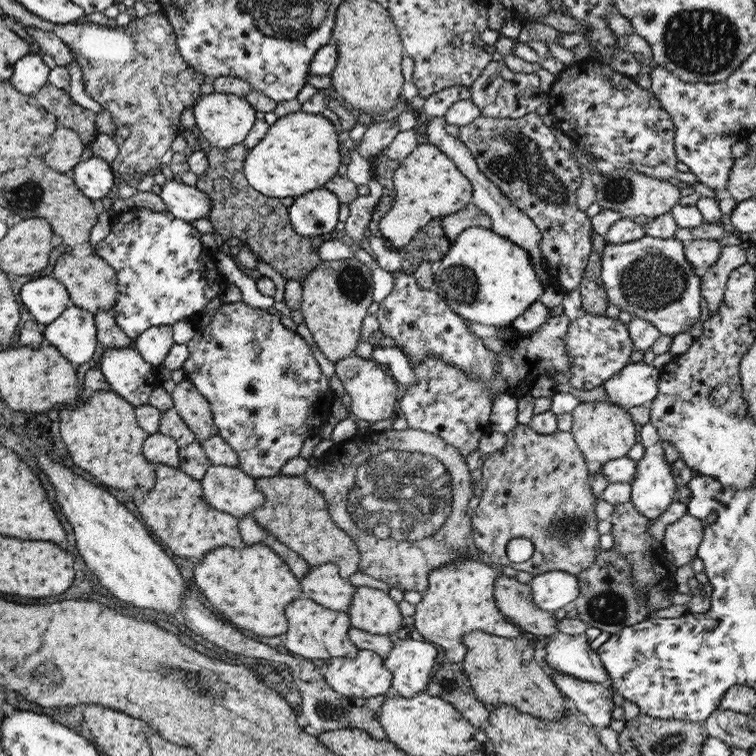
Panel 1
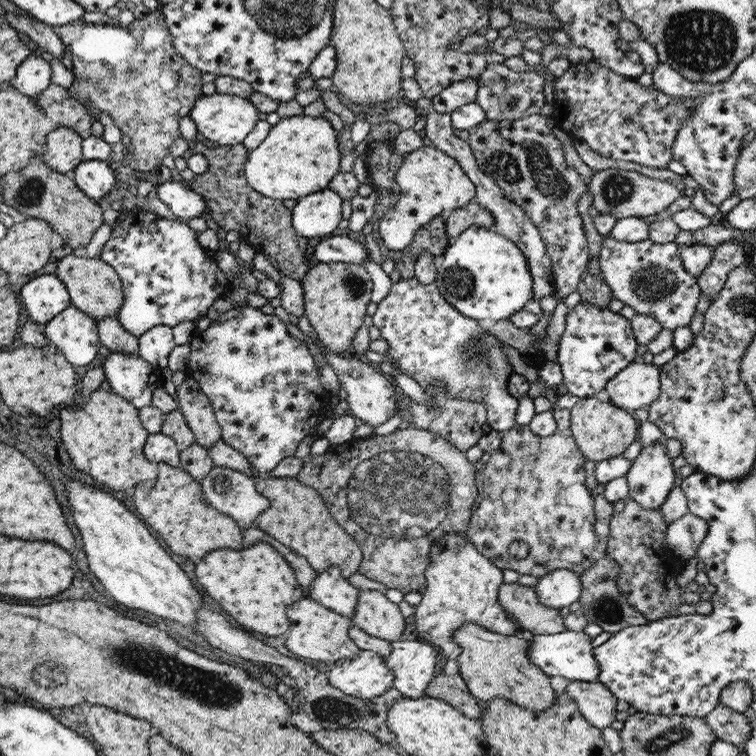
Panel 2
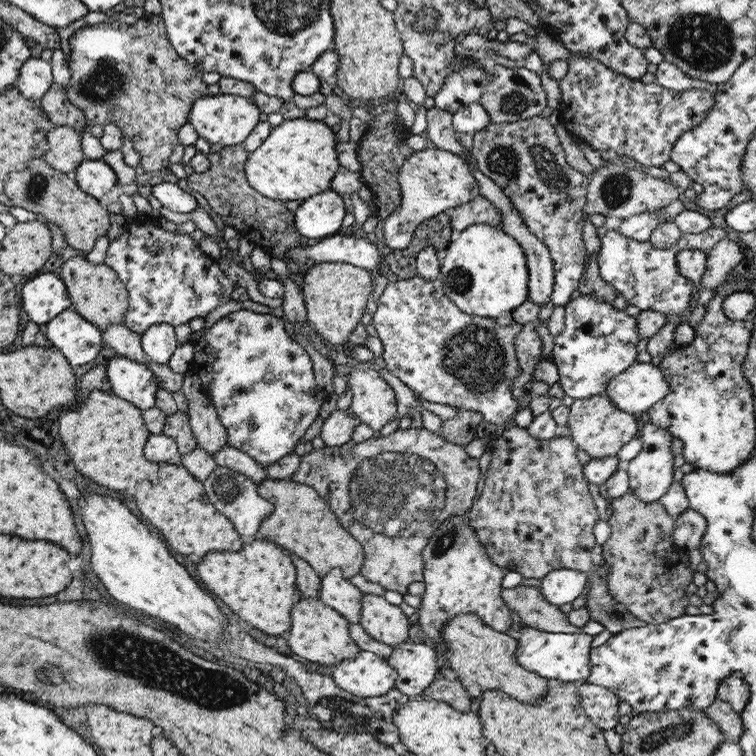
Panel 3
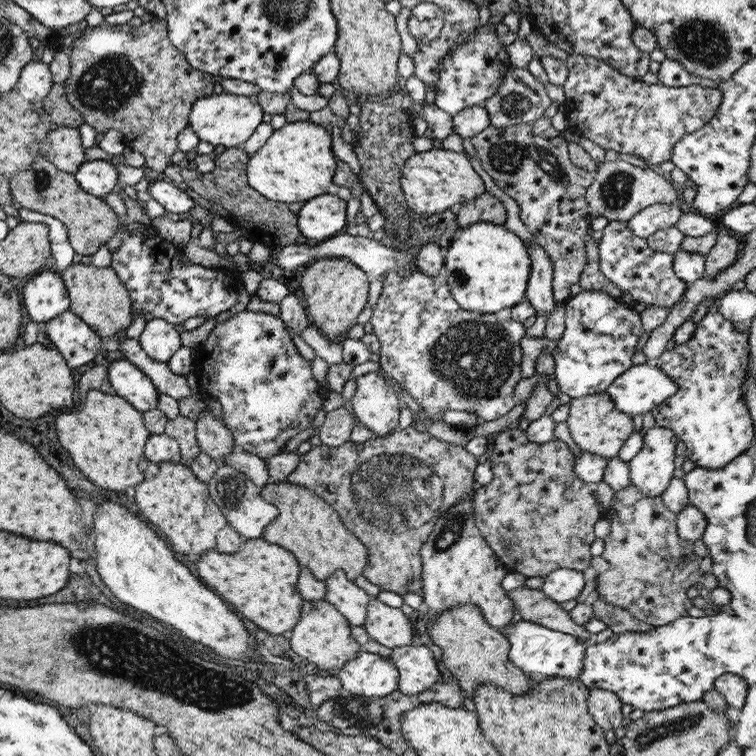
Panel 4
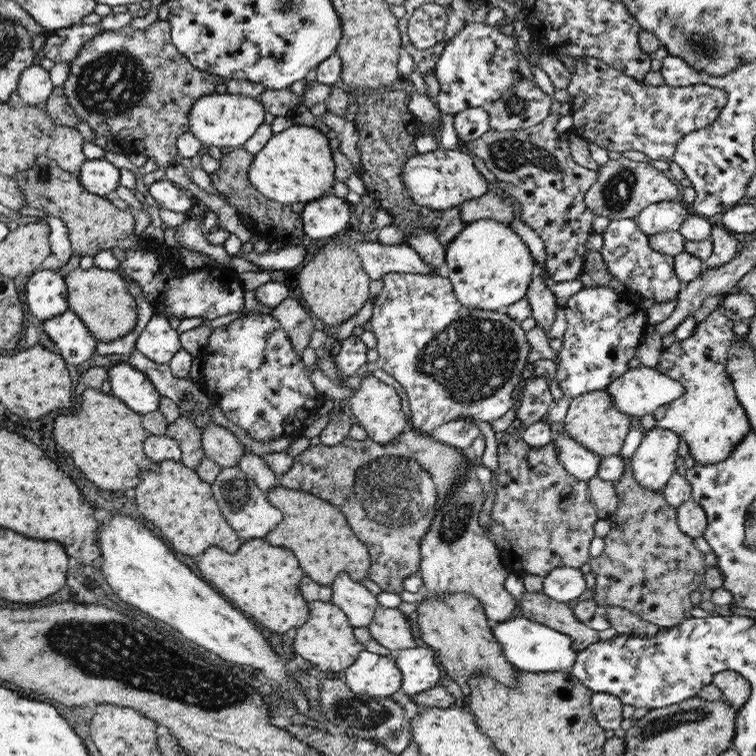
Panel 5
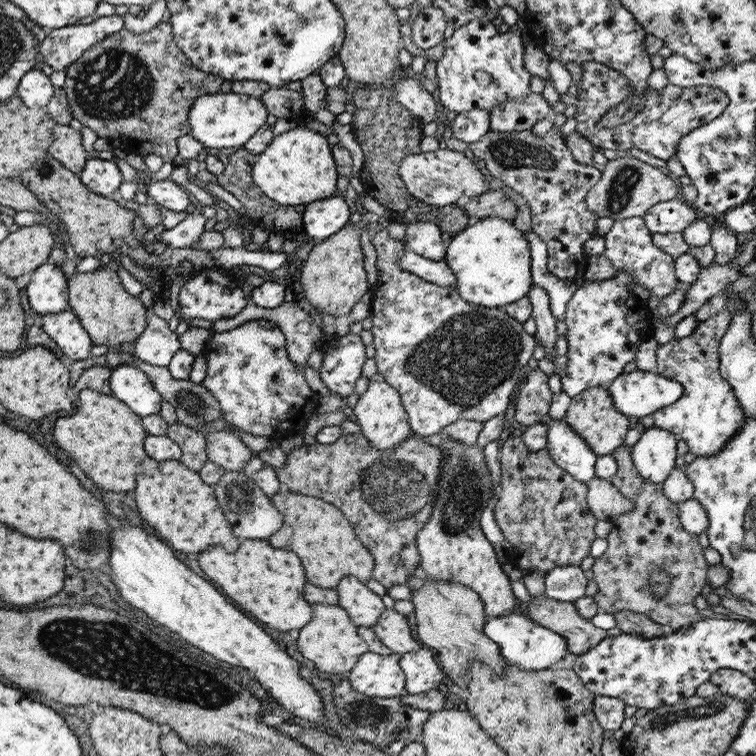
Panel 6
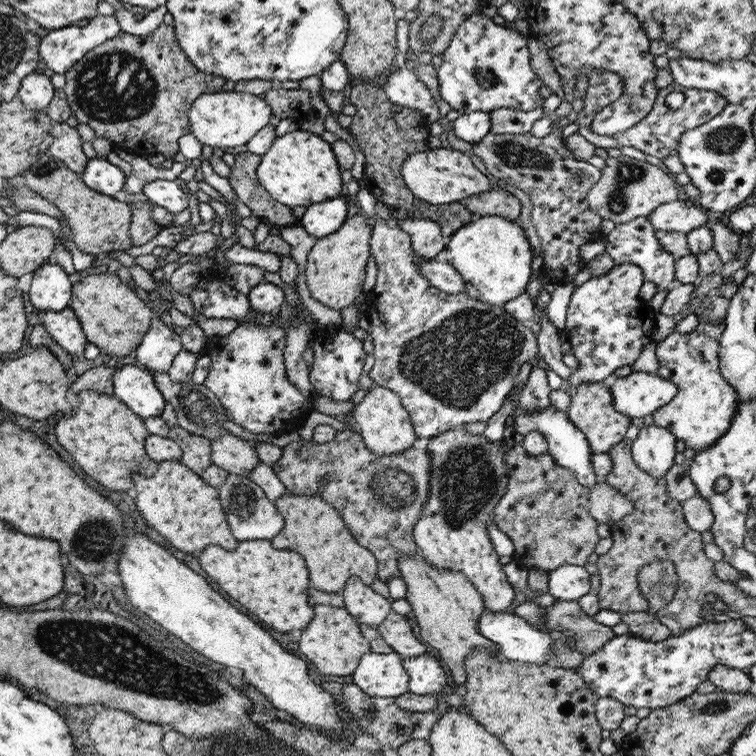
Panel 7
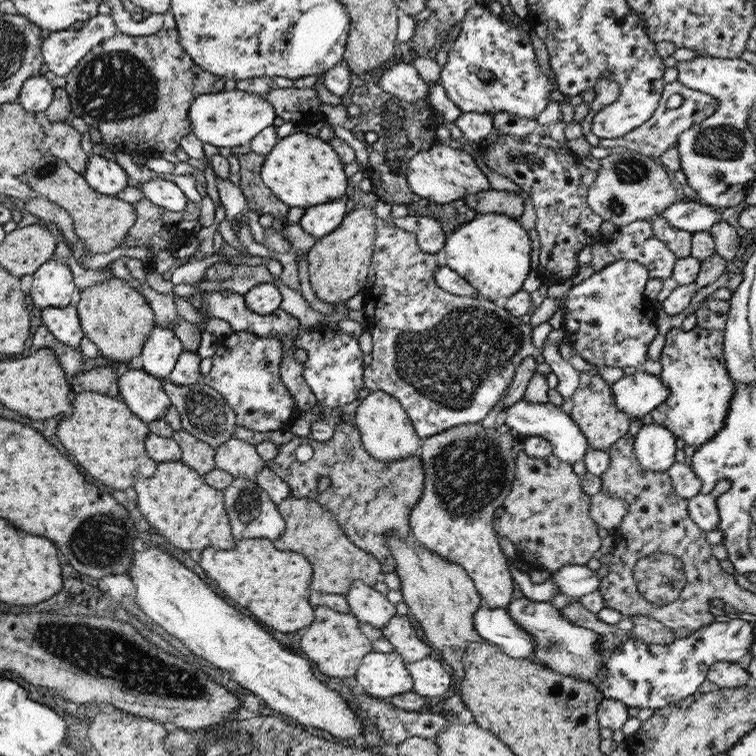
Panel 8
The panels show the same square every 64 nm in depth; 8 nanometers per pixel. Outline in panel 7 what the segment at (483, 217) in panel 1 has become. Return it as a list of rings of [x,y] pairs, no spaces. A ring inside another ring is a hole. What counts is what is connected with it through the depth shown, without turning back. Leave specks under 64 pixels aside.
[[[490,188],[488,191],[468,196],[463,200],[465,208],[474,216],[499,215],[515,221],[519,216],[519,200],[507,191]]]

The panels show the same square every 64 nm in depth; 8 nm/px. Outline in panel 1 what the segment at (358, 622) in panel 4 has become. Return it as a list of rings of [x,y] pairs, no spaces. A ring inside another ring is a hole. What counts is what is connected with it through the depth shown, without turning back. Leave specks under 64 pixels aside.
[[[326,563],[309,570],[299,582],[302,597],[335,612],[347,612],[351,605],[353,586],[339,577],[335,564]]]

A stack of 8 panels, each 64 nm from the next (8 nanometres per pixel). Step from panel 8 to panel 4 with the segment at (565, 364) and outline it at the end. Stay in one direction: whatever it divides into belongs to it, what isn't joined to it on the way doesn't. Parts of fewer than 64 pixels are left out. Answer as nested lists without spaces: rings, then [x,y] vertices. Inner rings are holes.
[[[524,242],[529,255],[530,273],[524,299],[534,308],[534,316],[550,315],[556,307],[552,297],[552,268],[547,253],[535,243]]]

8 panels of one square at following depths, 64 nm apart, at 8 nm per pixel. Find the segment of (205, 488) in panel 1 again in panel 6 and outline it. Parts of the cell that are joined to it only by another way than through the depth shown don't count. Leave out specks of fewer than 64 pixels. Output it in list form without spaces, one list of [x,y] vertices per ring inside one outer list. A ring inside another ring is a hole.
[[[234,470],[224,471],[224,475],[212,487],[214,495],[229,523],[231,532],[239,539],[267,539],[274,532],[281,528],[283,515],[271,504],[270,498],[246,475],[244,471],[235,472]]]

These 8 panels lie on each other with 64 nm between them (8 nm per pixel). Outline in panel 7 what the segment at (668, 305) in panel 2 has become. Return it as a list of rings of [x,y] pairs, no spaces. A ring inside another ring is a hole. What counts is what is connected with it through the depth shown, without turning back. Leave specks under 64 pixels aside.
[[[637,217],[623,224],[617,224],[604,239],[604,251],[613,259],[614,264],[631,263],[641,269],[645,282],[653,282],[657,291],[674,279],[674,259],[654,237],[654,230],[646,217]]]

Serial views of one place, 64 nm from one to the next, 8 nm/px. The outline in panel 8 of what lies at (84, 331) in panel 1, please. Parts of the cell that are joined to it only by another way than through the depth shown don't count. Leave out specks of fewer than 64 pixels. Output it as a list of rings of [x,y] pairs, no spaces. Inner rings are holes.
[[[67,305],[63,308],[47,307],[40,309],[42,325],[59,341],[76,349],[84,336],[80,327],[76,308]]]

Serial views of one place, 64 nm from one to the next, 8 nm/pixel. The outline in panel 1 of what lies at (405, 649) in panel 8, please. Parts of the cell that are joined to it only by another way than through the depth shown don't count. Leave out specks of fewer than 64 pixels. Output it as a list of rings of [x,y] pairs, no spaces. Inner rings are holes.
[[[359,586],[353,588],[351,605],[346,612],[350,627],[357,628],[375,635],[389,635],[395,638],[395,633],[401,627],[401,618],[397,603],[393,602],[388,594],[375,588]]]

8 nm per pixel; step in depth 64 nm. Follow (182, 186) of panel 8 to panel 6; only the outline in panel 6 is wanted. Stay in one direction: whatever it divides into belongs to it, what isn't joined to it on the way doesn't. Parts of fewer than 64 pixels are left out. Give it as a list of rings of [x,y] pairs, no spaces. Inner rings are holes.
[[[191,203],[187,205],[184,220],[181,220],[174,228],[164,229],[156,242],[173,248],[194,248],[194,244],[199,240],[199,236],[204,232],[206,218],[203,217],[197,208]]]

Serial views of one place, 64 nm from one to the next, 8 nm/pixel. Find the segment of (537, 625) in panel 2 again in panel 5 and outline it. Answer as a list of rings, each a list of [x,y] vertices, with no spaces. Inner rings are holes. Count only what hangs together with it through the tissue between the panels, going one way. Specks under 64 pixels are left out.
[[[525,591],[516,603],[519,604],[523,617],[569,637],[576,652],[598,641],[598,632],[577,620],[566,603],[555,602],[541,591],[537,593]]]

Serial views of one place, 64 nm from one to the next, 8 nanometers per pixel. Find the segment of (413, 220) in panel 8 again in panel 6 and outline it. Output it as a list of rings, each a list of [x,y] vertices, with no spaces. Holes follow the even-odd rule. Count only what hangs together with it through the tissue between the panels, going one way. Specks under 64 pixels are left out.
[[[413,222],[406,227],[404,248],[427,260],[438,261],[444,257],[446,245],[441,241],[439,228],[427,222]]]

